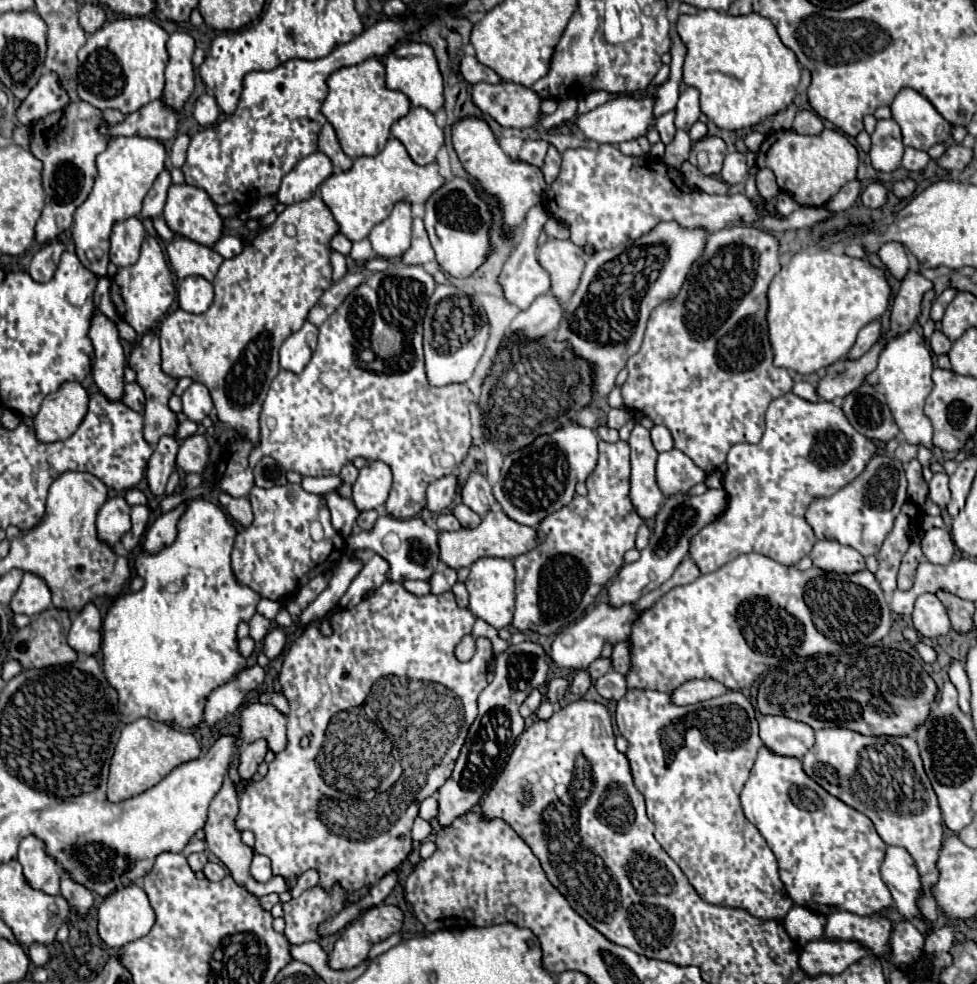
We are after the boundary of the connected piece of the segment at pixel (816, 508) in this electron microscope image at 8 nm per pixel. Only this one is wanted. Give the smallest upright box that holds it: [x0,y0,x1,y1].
[805,454,907,556]

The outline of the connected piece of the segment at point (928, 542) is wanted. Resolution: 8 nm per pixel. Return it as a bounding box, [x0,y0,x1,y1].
[921,528,955,564]

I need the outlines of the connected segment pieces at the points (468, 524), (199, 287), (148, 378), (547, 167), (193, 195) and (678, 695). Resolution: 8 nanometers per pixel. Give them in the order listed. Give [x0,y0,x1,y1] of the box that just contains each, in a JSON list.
[[453,504,481,528],[177,276,213,314],[129,334,177,446],[543,146,561,184],[163,184,223,246],[673,680,727,706]]

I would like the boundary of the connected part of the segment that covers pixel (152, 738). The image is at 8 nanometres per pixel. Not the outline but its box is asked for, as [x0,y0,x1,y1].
[107,718,199,802]

